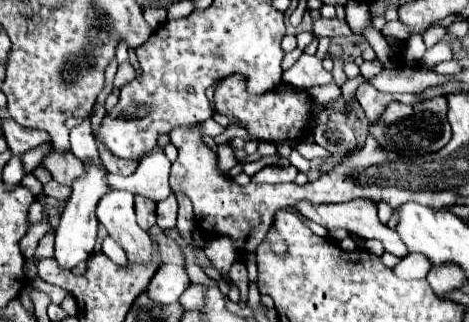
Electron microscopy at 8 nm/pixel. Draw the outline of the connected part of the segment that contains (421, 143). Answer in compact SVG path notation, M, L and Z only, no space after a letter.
M436 95L428 101L414 103L414 105L404 105L398 101L392 101L380 119L368 127L368 135L372 135L378 145L386 151L394 151L396 155L426 155L426 153L436 153L440 151L448 141L450 141L450 123L446 119L448 103L446 97Z

